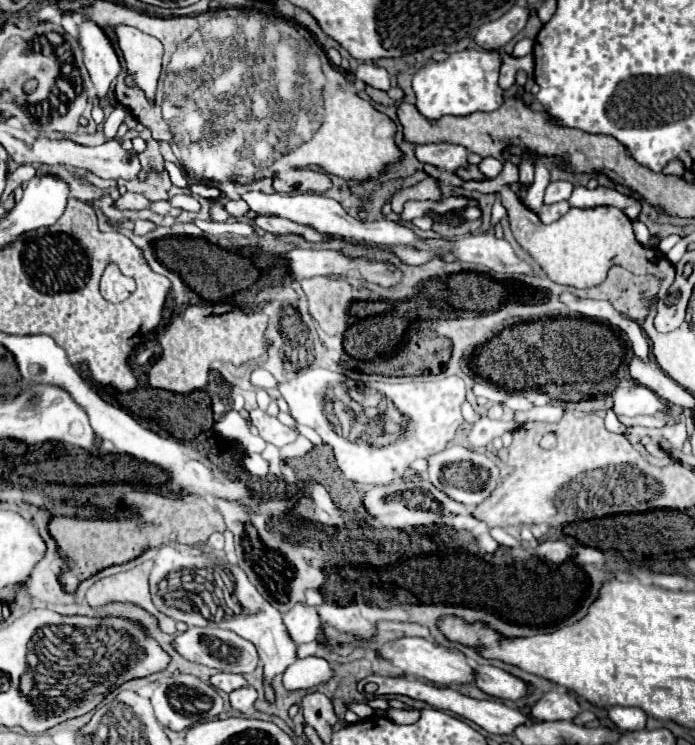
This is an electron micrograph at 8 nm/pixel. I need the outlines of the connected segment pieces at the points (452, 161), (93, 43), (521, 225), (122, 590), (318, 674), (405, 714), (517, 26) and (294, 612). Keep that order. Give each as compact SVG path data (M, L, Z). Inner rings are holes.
M420 144L416 146L416 156L424 164L432 164L436 168L446 168L456 172L458 168L468 166L468 150L464 146L454 144Z
M94 20L80 22L78 42L84 56L84 66L90 72L90 78L96 88L96 100L104 108L108 106L110 82L114 82L116 76L122 72L118 54L112 48L110 38Z
M509 162L504 163L502 172L494 177L476 182L462 181L462 187L468 191L474 190L483 194L497 194L502 200L502 206L508 212L510 228L516 238L516 242L530 254L530 258L542 268L542 272L564 286L574 288L592 288L598 286L604 278L610 266L618 264L626 270L632 270L636 274L652 274L660 280L660 292L658 298L664 298L668 292L668 286L674 280L674 266L668 262L664 254L660 254L654 248L646 248L636 242L630 218L620 212L614 206L596 206L596 208L570 208L564 216L560 216L552 224L544 224L536 212L526 208L522 200L512 192L506 184L519 181L519 172L516 166Z
M144 562L132 570L108 576L108 578L100 578L98 582L94 582L90 586L90 590L86 592L86 602L90 606L102 606L108 602L132 602L142 606L144 610L148 610L150 614L154 614L160 622L160 628L166 634L176 634L176 622L168 616L164 616L162 612L156 610L156 606L152 604L150 598L150 590L148 590L148 574L152 570L152 562Z
M308 656L308 658L298 658L284 670L282 684L290 692L308 690L326 684L332 676L334 676L334 668L328 660L318 656Z
M386 708L386 716L396 722L396 724L412 724L418 720L420 712L418 710L398 710L398 708Z
M514 6L498 20L492 20L488 24L482 24L474 36L476 44L484 50L500 50L506 42L510 42L526 24L528 20L528 8Z
M296 604L296 608L290 608L282 614L284 624L296 644L312 642L318 638L320 632L320 616L314 606L308 604Z

